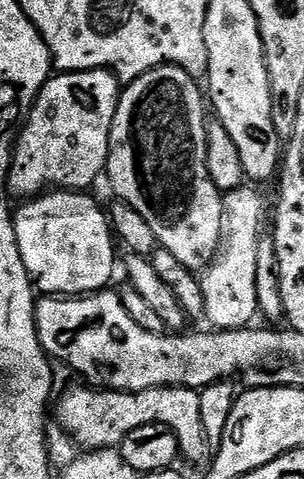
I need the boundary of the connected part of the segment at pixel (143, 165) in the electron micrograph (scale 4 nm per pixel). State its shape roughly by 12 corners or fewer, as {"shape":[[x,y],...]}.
{"shape":[[197,77],[121,91],[106,180],[182,266],[222,244]]}

